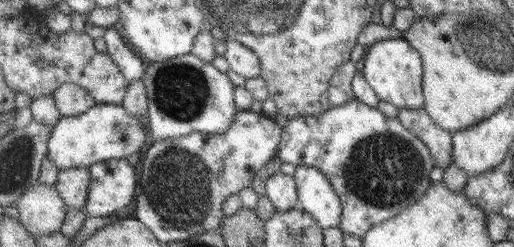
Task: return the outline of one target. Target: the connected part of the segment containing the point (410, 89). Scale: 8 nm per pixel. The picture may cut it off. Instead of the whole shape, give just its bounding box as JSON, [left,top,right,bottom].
[361,37,423,109]

